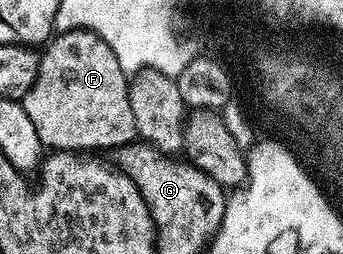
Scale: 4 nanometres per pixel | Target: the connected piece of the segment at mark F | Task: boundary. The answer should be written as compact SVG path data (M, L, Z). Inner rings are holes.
M71 30L58 33L44 47L35 84L20 99L28 119L35 124L35 132L42 147L53 146L54 151L76 150L78 152L112 151L118 146L128 146L137 133L132 116L131 90L125 87L127 74L121 70L119 62L108 44L90 30Z

